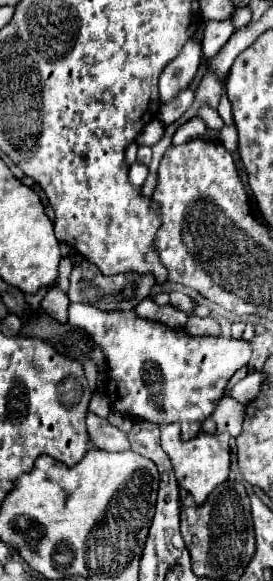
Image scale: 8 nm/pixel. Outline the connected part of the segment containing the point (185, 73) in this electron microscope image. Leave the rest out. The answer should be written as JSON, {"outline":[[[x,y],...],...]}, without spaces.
{"outline":[[[190,40],[190,44],[186,44],[186,48],[182,48],[182,52],[164,68],[164,72],[160,76],[162,104],[168,104],[170,100],[174,100],[178,96],[180,90],[188,88],[188,84],[196,76],[200,58],[202,58],[200,44],[196,40]]]}

